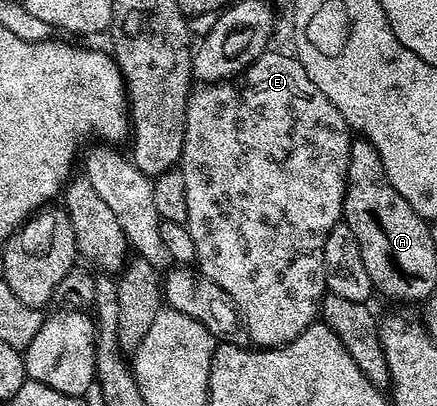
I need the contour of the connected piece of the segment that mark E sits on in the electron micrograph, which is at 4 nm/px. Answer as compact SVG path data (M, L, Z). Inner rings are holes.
M268 51L261 54L242 74L238 83L207 83L196 88L187 101L187 122L185 123L185 143L181 168L185 175L185 199L189 199L189 215L186 227L193 235L195 260L198 272L210 279L227 293L230 302L238 310L241 324L247 330L250 344L264 349L274 349L288 345L297 335L301 335L310 325L316 324L321 313L323 298L328 292L325 271L323 270L323 248L325 239L333 227L340 224L343 216L343 200L349 171L349 151L353 140L352 130L348 129L341 111L317 91L313 79L305 67L294 56Z

